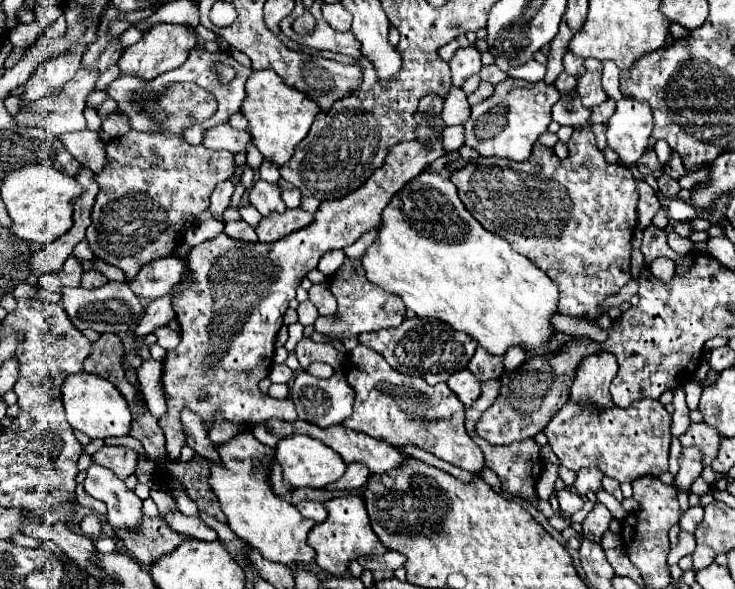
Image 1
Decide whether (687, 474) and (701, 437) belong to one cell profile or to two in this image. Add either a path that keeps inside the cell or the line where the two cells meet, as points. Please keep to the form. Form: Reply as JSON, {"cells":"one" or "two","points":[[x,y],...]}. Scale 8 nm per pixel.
{"cells":"two","points":[[683,448],[687,446],[699,447],[703,451],[703,464],[705,466]]}

